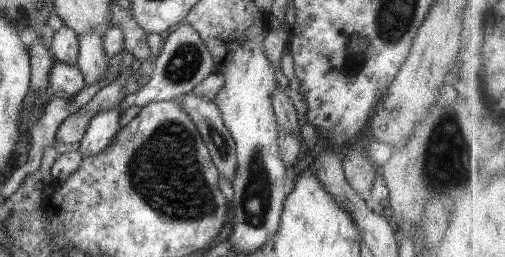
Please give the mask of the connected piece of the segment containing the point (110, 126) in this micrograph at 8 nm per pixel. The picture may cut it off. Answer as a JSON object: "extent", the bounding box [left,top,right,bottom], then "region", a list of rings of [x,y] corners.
{"extent":[79,105,121,158],"region":[[[119,105],[109,110],[103,110],[97,114],[93,120],[89,121],[85,134],[79,142],[79,152],[81,158],[97,156],[105,148],[109,148],[114,142],[116,134],[120,131],[119,122],[121,122],[121,108]]]}

